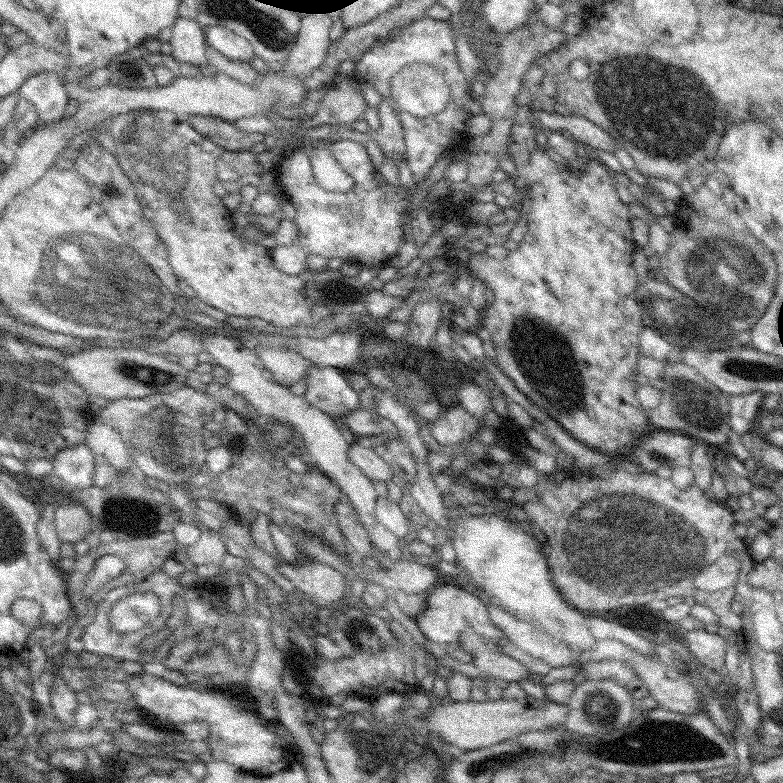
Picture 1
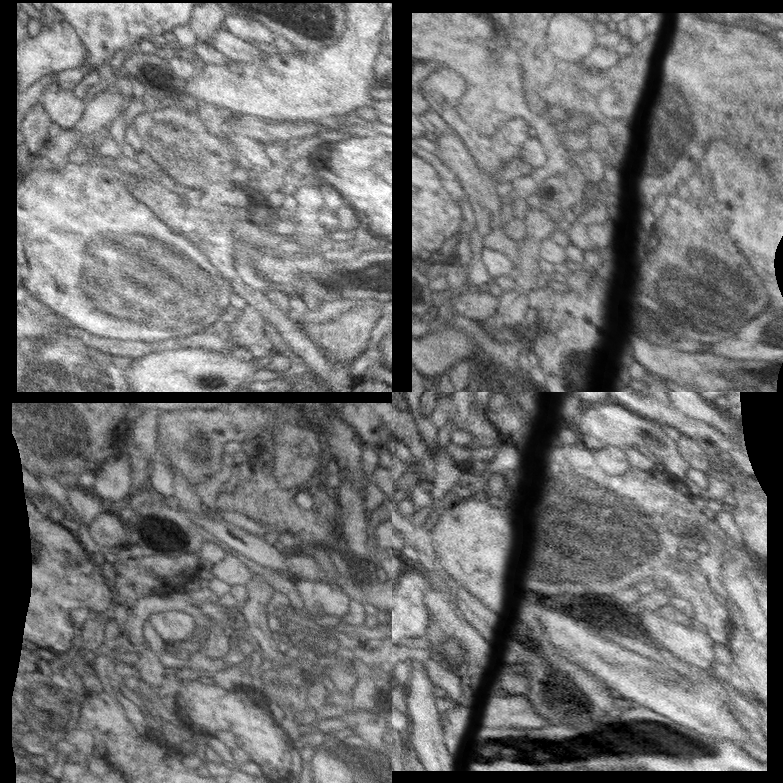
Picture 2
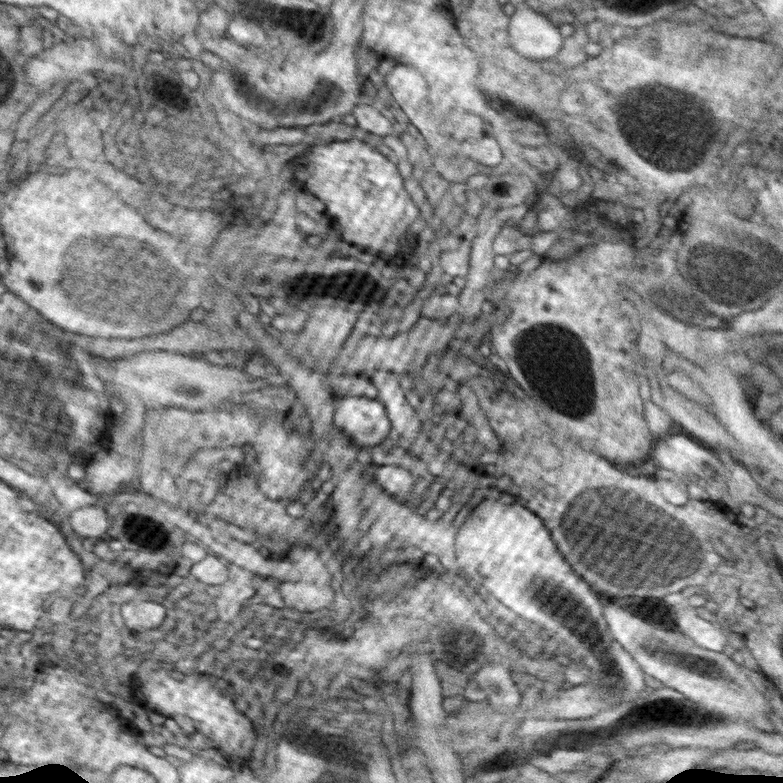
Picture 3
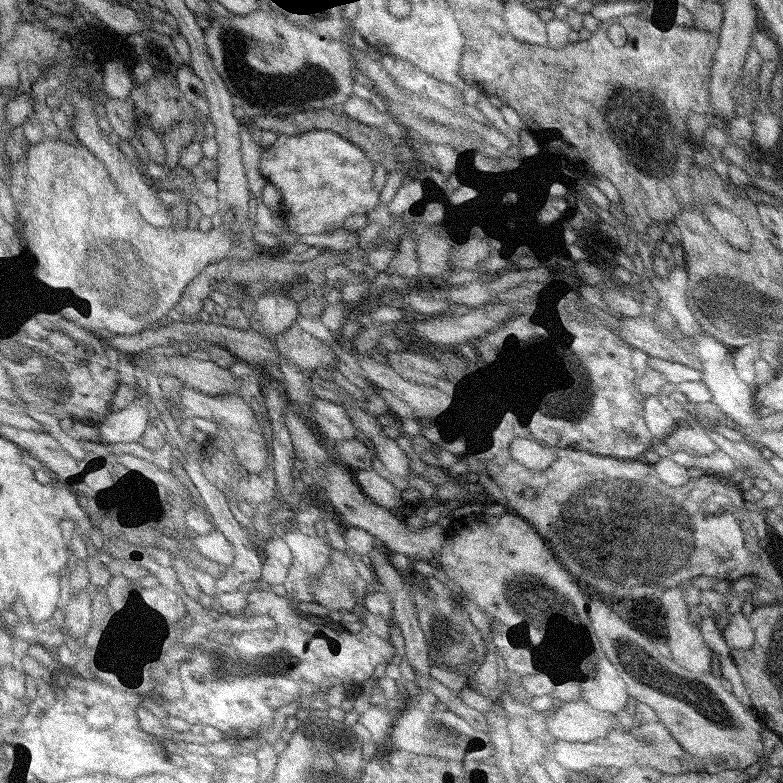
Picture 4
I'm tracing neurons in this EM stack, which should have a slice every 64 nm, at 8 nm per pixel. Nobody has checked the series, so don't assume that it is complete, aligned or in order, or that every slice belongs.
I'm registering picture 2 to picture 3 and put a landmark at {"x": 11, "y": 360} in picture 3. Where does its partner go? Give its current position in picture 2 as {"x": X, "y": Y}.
{"x": 34, "y": 363}

